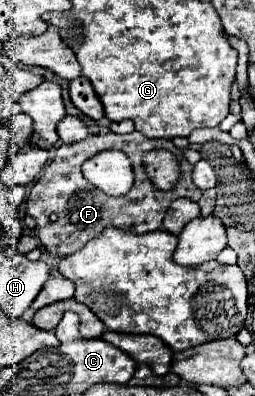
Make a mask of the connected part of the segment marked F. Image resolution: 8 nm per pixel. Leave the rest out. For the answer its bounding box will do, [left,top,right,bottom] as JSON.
[26,131,202,257]

